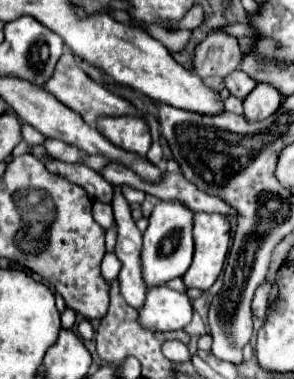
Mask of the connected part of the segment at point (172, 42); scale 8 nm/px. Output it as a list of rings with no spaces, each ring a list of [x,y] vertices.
[[[158,25],[148,26],[147,33],[160,41],[171,52],[182,52],[191,37],[189,30],[170,31]]]

